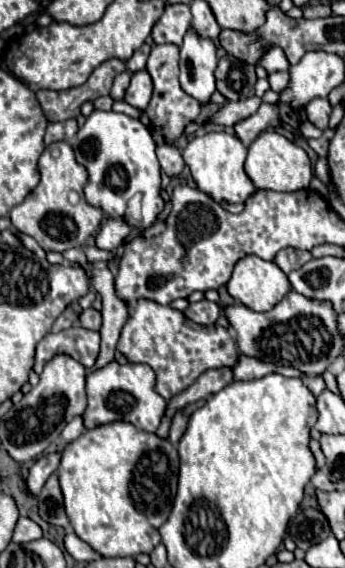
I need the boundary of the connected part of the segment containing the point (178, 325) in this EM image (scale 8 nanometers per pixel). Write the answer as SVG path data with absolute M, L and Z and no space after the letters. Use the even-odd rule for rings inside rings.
M145 299L137 303L135 311L123 325L117 351L121 351L129 363L147 363L155 371L155 391L163 399L171 399L173 395L193 385L207 369L233 367L239 357L237 345L225 327L197 325L181 311Z

